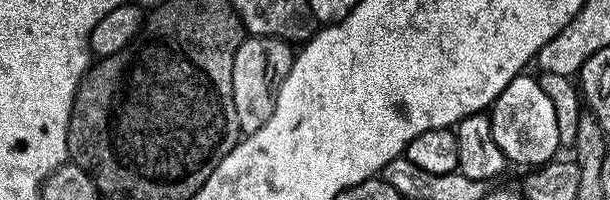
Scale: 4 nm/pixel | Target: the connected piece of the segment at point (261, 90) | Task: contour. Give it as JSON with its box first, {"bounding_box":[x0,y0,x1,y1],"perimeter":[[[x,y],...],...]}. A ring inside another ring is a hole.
{"bounding_box":[234,36,294,134],"perimeter":[[[249,36],[234,59],[234,103],[236,123],[245,134],[256,133],[274,115],[276,96],[292,70],[294,49],[289,42]]]}

